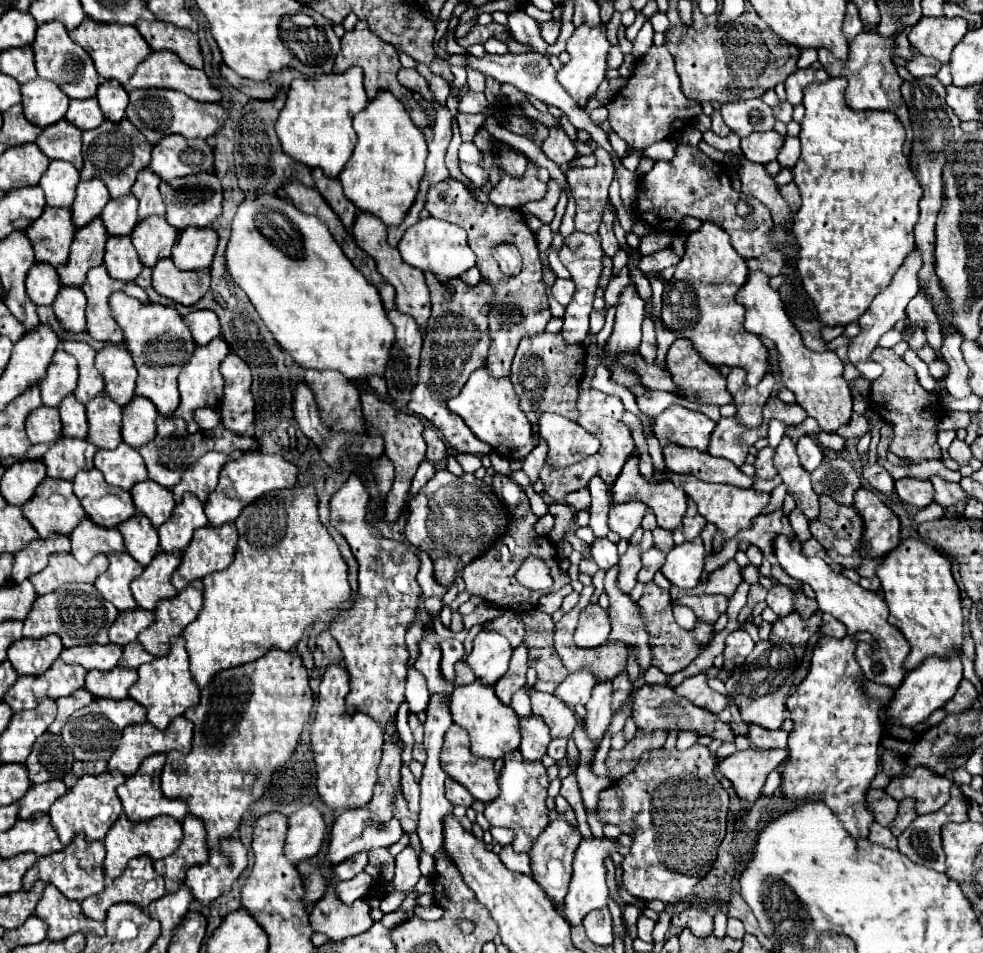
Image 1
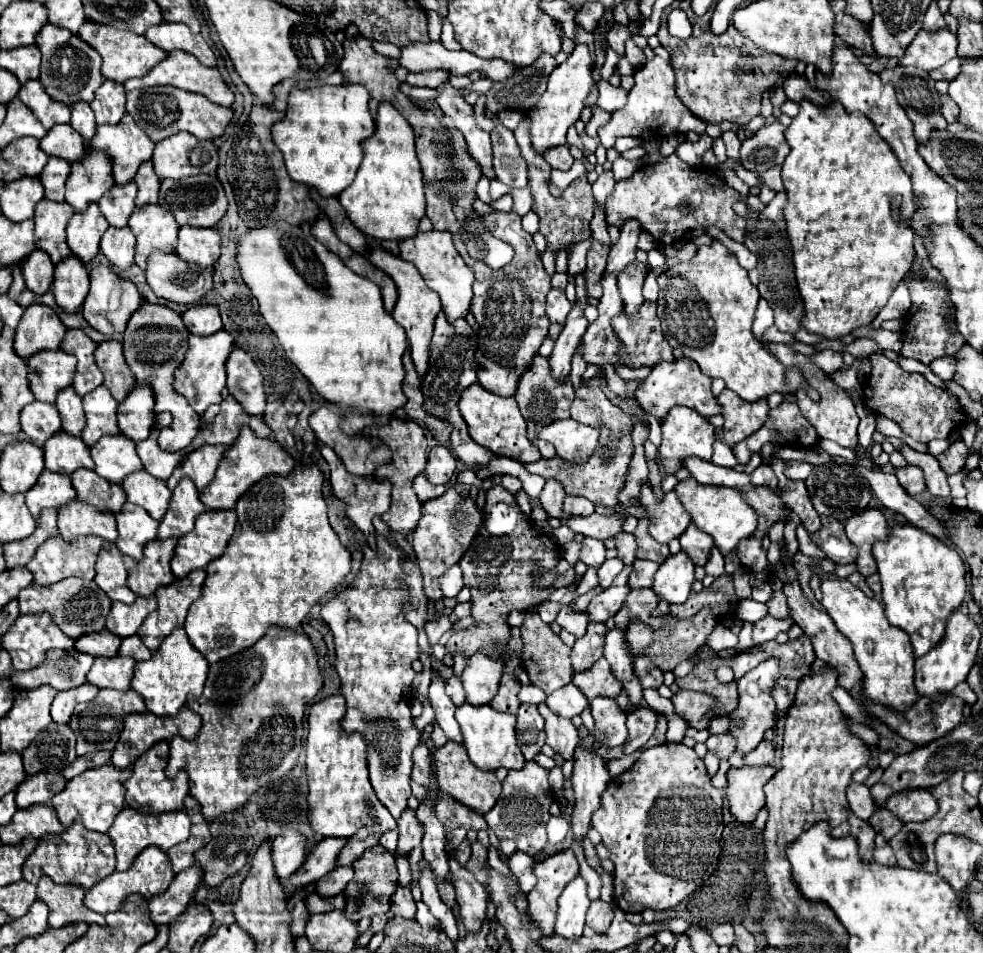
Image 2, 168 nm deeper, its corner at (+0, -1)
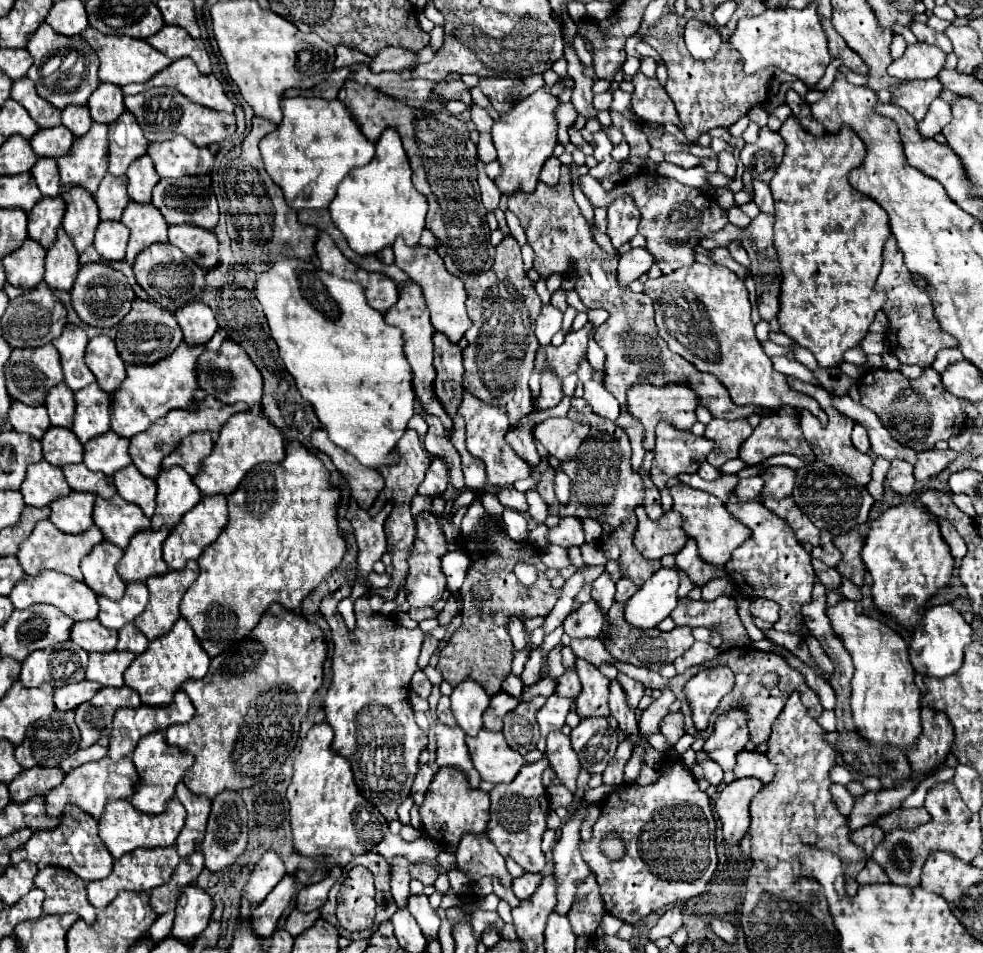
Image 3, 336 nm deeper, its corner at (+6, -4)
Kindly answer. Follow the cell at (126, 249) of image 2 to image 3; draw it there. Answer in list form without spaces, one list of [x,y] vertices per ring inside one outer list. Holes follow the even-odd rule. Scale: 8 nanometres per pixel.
[[[101,222],[95,230],[95,250],[105,260],[123,260],[129,230],[121,222]]]

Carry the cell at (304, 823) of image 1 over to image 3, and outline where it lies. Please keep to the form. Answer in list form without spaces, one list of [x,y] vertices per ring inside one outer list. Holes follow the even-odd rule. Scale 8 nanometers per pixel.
[[[265,852],[263,858],[255,864],[245,890],[243,890],[243,898],[249,906],[257,906],[265,900],[265,896],[277,886],[277,882],[285,876],[285,866],[281,862],[281,858],[275,852]]]

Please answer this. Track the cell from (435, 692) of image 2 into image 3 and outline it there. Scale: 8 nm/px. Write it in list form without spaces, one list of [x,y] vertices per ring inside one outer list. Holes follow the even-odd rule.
[[[437,722],[437,764],[457,768],[465,774],[469,788],[477,788],[481,778],[473,764],[469,762],[469,752],[465,750],[465,734],[461,734],[459,726],[447,728]]]

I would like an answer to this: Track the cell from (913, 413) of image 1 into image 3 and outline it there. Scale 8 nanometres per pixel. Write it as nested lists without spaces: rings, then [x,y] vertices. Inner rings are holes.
[[[885,368],[869,370],[859,380],[859,396],[861,404],[871,408],[885,422],[885,426],[903,434],[909,432],[909,448],[915,452],[931,450],[935,442],[949,440],[965,430],[965,412],[961,400],[943,390],[939,374],[933,368],[925,368],[917,380],[909,380],[901,372],[891,372]]]

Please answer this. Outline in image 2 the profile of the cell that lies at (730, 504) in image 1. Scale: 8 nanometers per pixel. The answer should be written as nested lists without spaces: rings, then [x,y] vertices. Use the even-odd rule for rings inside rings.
[[[685,479],[685,481],[677,483],[675,491],[677,491],[683,507],[689,511],[693,523],[715,539],[715,545],[719,547],[719,551],[723,555],[729,553],[731,549],[735,549],[741,539],[751,537],[757,529],[757,511],[745,501],[743,493],[737,489],[701,485],[701,483],[695,483],[695,479]]]

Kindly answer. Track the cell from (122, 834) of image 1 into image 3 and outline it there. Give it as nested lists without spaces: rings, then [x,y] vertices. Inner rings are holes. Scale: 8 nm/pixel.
[[[171,798],[171,802],[165,806],[161,814],[141,814],[141,810],[133,808],[129,800],[113,800],[105,806],[101,820],[99,820],[99,836],[113,854],[113,858],[121,858],[123,854],[135,850],[135,848],[167,848],[175,844],[175,838],[179,836],[181,828],[185,826],[185,808],[177,798]]]

